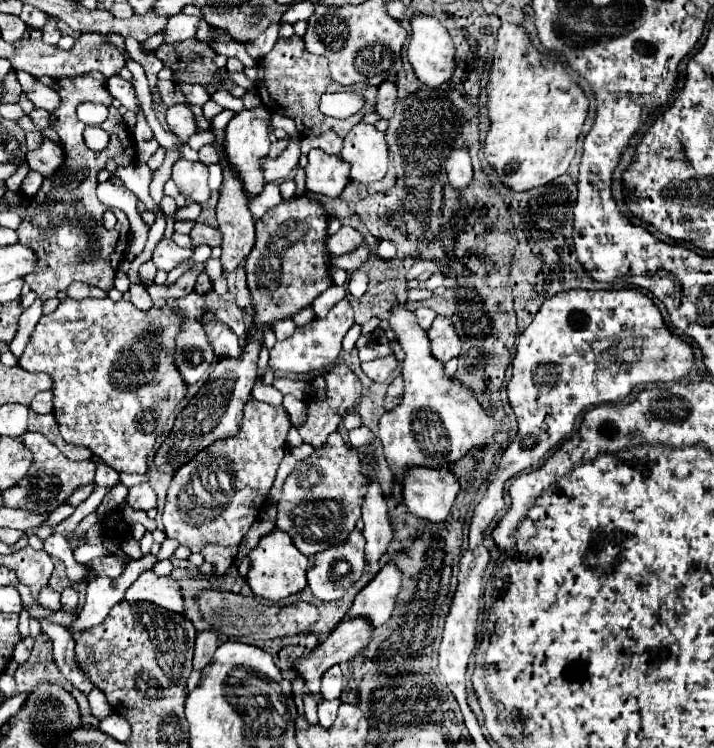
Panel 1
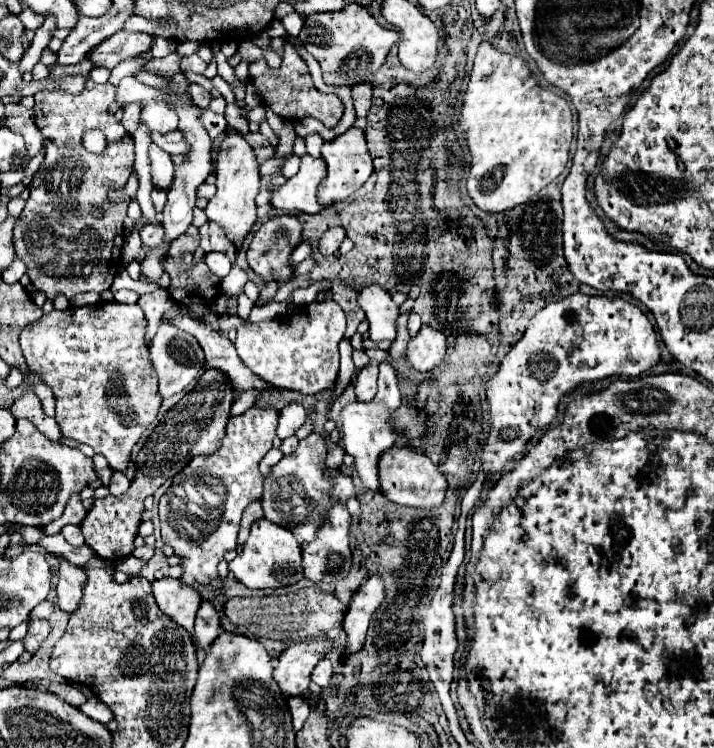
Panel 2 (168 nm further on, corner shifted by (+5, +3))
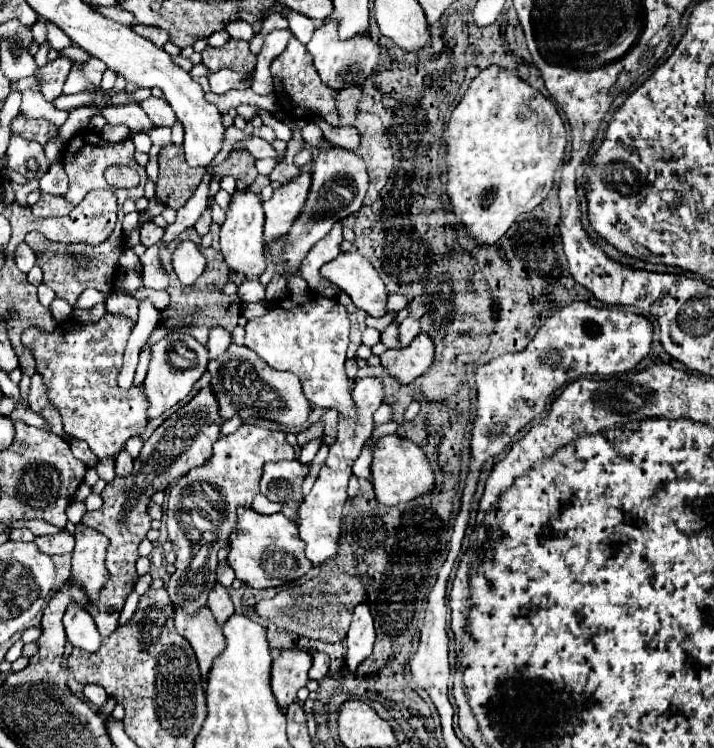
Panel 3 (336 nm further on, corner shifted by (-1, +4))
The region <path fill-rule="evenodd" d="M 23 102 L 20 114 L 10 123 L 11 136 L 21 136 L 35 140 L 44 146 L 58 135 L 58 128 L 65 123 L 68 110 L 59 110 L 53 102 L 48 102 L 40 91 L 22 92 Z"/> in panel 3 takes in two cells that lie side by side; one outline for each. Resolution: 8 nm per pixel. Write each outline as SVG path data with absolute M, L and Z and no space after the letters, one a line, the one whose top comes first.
M28 90L22 92L23 102L20 114L29 119L45 118L52 121L58 128L65 123L68 110L59 110L53 102L48 102L40 91Z
M18 114L10 123L11 136L21 136L25 139L35 140L44 146L58 135L58 127L45 118L29 119Z

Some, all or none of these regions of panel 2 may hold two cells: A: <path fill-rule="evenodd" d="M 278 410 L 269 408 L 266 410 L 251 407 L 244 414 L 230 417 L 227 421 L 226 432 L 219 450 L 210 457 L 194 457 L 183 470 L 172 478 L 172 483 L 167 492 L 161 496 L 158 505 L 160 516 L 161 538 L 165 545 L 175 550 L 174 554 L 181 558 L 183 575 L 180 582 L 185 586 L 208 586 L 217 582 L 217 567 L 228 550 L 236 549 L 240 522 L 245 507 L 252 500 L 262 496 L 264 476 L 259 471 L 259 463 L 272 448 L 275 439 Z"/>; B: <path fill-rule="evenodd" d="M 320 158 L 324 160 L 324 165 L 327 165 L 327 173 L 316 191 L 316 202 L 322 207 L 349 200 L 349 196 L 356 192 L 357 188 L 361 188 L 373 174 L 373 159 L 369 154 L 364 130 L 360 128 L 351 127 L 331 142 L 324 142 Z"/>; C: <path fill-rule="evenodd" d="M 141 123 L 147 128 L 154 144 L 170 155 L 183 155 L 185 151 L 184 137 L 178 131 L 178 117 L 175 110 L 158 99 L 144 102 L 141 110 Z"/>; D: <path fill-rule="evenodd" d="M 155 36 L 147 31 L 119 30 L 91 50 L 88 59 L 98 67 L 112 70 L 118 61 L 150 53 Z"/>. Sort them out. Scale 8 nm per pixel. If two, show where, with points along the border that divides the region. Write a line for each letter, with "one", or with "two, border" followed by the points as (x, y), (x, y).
A: one
B: one
C: two, border (177, 129), (168, 131), (150, 130)
D: one

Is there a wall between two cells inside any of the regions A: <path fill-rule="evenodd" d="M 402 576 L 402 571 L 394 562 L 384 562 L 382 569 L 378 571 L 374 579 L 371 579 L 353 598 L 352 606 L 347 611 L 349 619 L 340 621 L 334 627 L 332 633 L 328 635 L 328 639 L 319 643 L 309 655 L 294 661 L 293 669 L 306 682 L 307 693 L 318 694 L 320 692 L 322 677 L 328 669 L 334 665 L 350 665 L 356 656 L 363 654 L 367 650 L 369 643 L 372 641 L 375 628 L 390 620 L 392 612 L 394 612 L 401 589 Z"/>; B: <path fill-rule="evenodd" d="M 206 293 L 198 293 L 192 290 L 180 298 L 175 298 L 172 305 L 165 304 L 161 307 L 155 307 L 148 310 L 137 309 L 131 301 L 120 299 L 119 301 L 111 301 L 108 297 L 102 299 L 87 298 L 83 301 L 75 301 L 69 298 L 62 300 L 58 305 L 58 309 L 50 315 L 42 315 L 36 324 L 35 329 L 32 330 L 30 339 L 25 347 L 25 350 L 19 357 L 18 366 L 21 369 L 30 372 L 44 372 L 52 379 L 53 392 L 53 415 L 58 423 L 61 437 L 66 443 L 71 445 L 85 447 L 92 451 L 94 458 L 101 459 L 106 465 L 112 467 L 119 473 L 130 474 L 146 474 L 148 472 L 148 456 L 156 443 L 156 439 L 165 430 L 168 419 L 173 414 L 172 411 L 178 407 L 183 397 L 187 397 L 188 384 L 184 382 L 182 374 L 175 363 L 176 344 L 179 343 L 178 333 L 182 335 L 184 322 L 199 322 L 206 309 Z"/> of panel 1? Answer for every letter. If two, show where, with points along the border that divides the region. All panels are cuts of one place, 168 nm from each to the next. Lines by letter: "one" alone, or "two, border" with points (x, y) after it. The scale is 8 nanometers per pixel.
A: two, border (349, 618), (364, 616), (375, 627)
B: one

